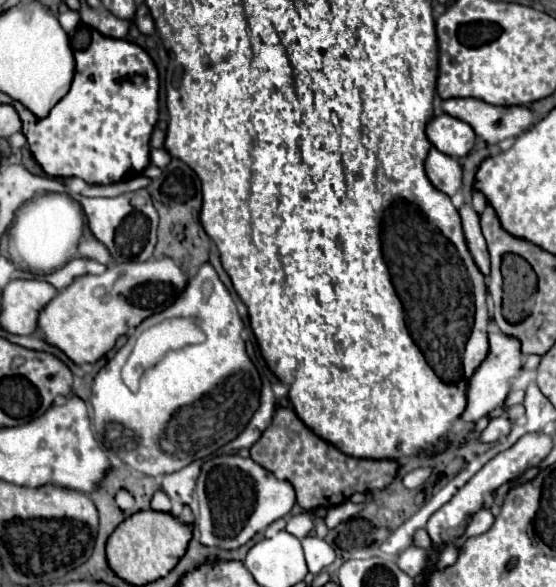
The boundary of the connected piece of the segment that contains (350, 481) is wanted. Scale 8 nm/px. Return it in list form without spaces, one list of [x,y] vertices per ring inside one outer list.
[[[279,408],[273,416],[273,424],[263,432],[263,436],[251,446],[251,458],[261,464],[263,468],[267,468],[269,472],[273,472],[277,478],[285,478],[293,484],[295,492],[297,492],[297,504],[303,510],[313,510],[313,508],[331,508],[337,504],[343,504],[351,498],[353,492],[371,492],[371,490],[381,490],[387,484],[391,484],[391,480],[397,476],[401,464],[397,460],[363,460],[363,458],[351,458],[345,456],[339,448],[335,448],[333,444],[329,444],[327,440],[319,438],[311,428],[307,428],[303,424],[303,420],[295,414],[295,410],[291,408]]]

